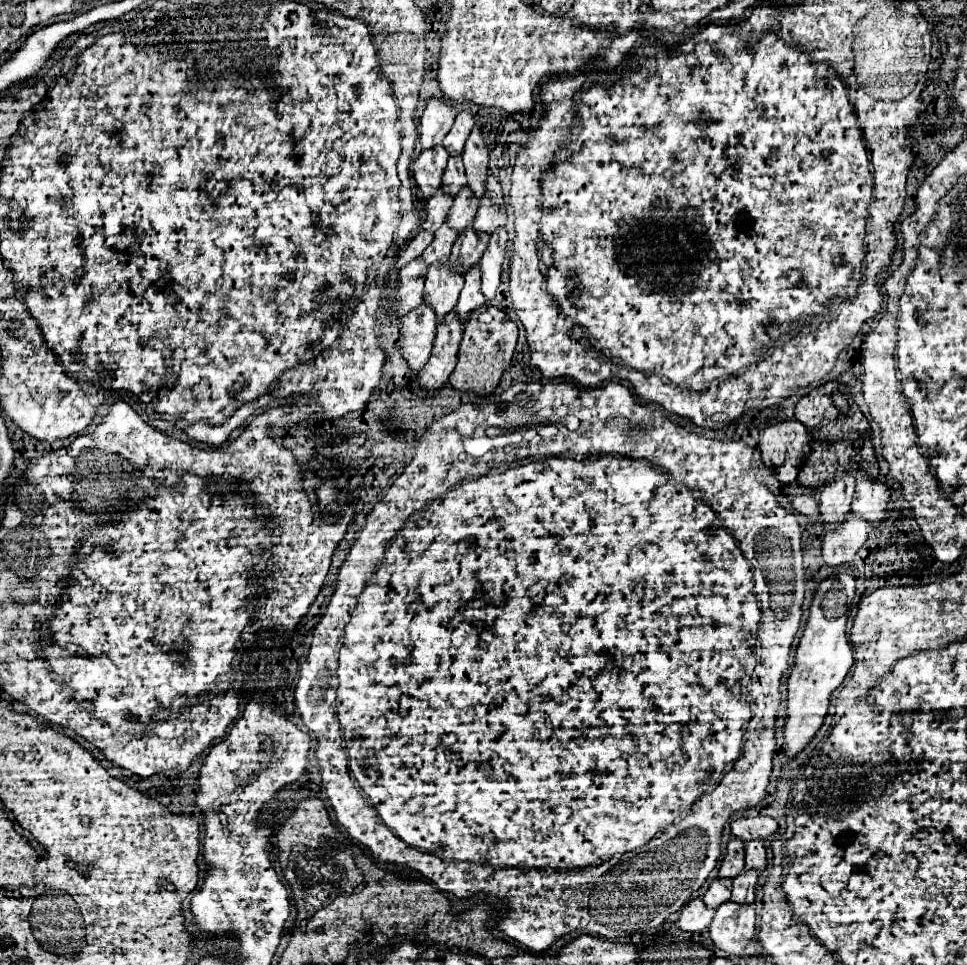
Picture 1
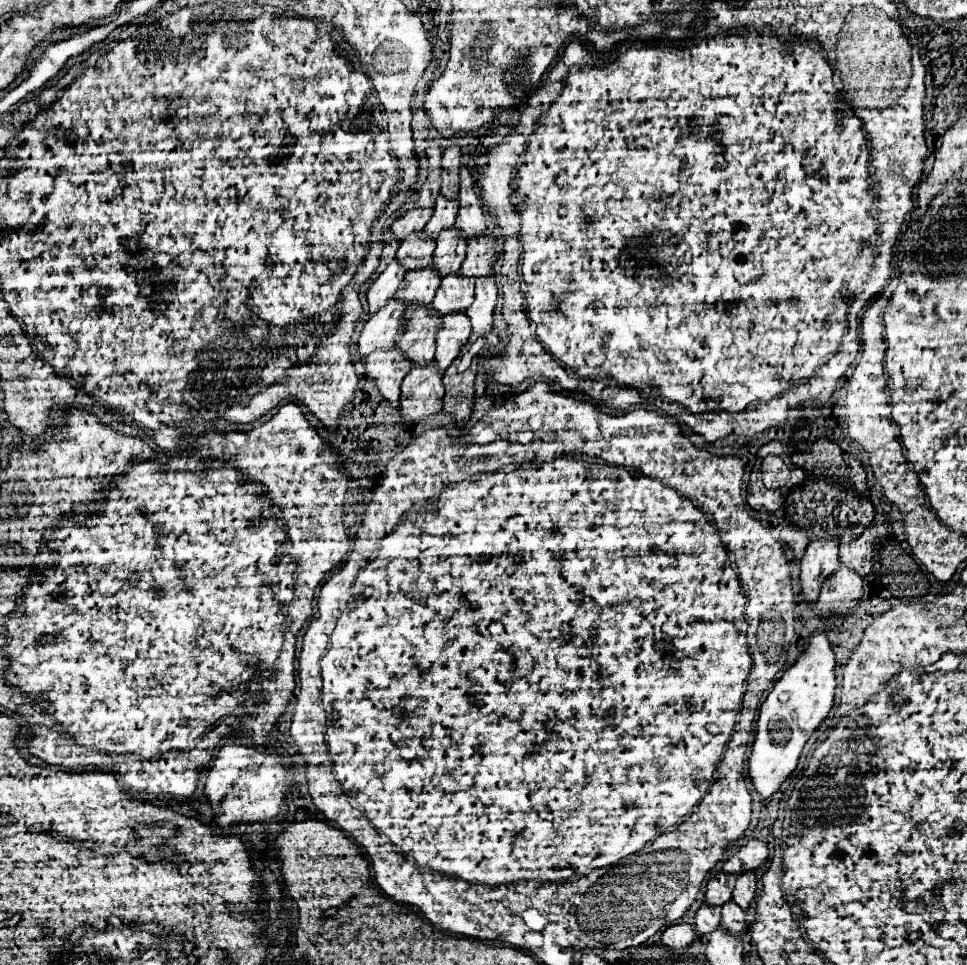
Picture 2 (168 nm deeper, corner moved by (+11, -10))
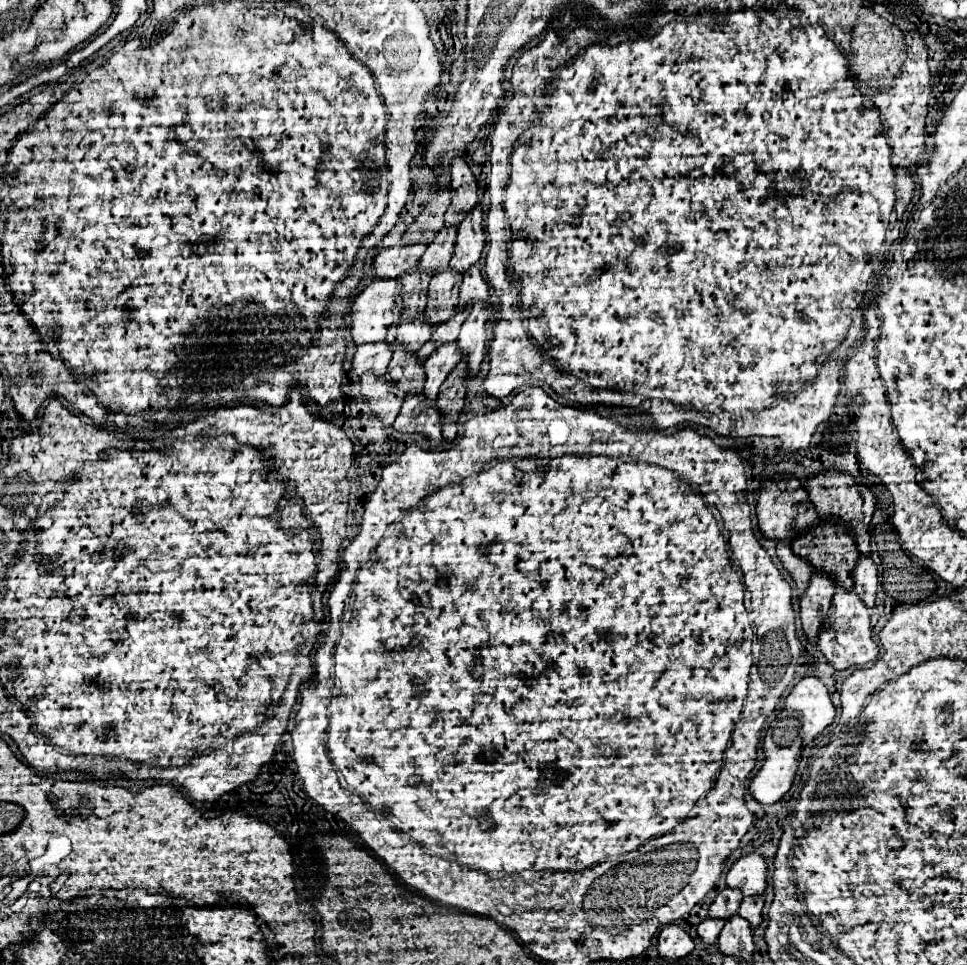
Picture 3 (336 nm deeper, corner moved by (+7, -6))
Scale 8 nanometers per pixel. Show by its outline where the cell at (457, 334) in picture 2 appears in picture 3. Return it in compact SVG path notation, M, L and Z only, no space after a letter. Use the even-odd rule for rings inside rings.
M445 343L441 347L437 347L429 359L425 361L425 373L427 373L427 383L425 383L425 395L437 399L439 395L439 387L445 381L445 377L455 369L455 365L461 361L461 349L459 345L453 343Z

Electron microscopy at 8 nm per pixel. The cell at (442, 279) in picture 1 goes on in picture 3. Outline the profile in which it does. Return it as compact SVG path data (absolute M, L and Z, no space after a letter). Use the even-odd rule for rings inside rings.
M397 347L385 377L387 381L395 381L397 385L401 385L405 393L413 393L417 389L423 389L425 385L425 367L423 361L417 359L417 353Z

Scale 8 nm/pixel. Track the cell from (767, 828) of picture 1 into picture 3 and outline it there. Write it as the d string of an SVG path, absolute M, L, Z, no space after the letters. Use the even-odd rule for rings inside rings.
M747 853L739 857L727 873L727 887L737 887L743 891L743 895L763 893L767 887L765 857L759 853Z

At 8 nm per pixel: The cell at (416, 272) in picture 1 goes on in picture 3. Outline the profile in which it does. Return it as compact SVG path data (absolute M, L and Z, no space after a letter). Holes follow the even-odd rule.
M387 341L357 345L357 353L353 357L353 371L357 375L363 375L365 371L385 375L385 369L391 361L391 355L393 355L393 345Z

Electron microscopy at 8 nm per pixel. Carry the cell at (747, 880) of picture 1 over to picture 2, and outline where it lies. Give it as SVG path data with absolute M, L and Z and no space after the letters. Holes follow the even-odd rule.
M735 901L725 903L725 905L723 905L721 925L723 925L723 929L725 929L725 931L729 931L729 933L737 933L737 935L741 935L743 931L747 931L745 911L743 911Z

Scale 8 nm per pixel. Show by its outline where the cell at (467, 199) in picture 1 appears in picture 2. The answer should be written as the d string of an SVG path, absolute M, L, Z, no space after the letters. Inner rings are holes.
M455 227L443 231L437 239L437 247L433 253L435 273L441 277L447 277L449 273L457 273L465 259L465 249L467 249L467 241L459 237Z

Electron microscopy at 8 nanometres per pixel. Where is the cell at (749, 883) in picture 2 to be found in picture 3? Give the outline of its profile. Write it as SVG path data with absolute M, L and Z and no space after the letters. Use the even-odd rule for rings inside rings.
M751 895L741 901L739 913L741 913L741 917L745 917L753 925L753 929L761 923L761 911L763 911L763 897L761 895Z

